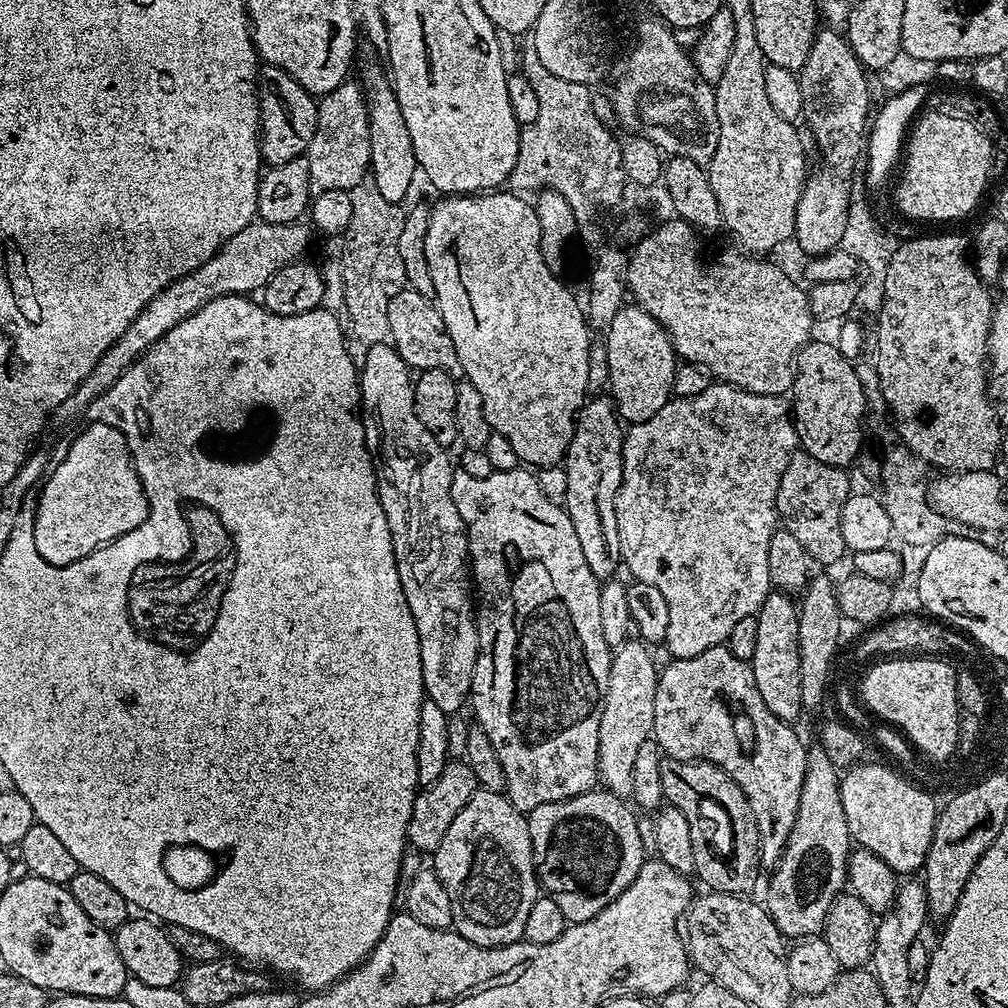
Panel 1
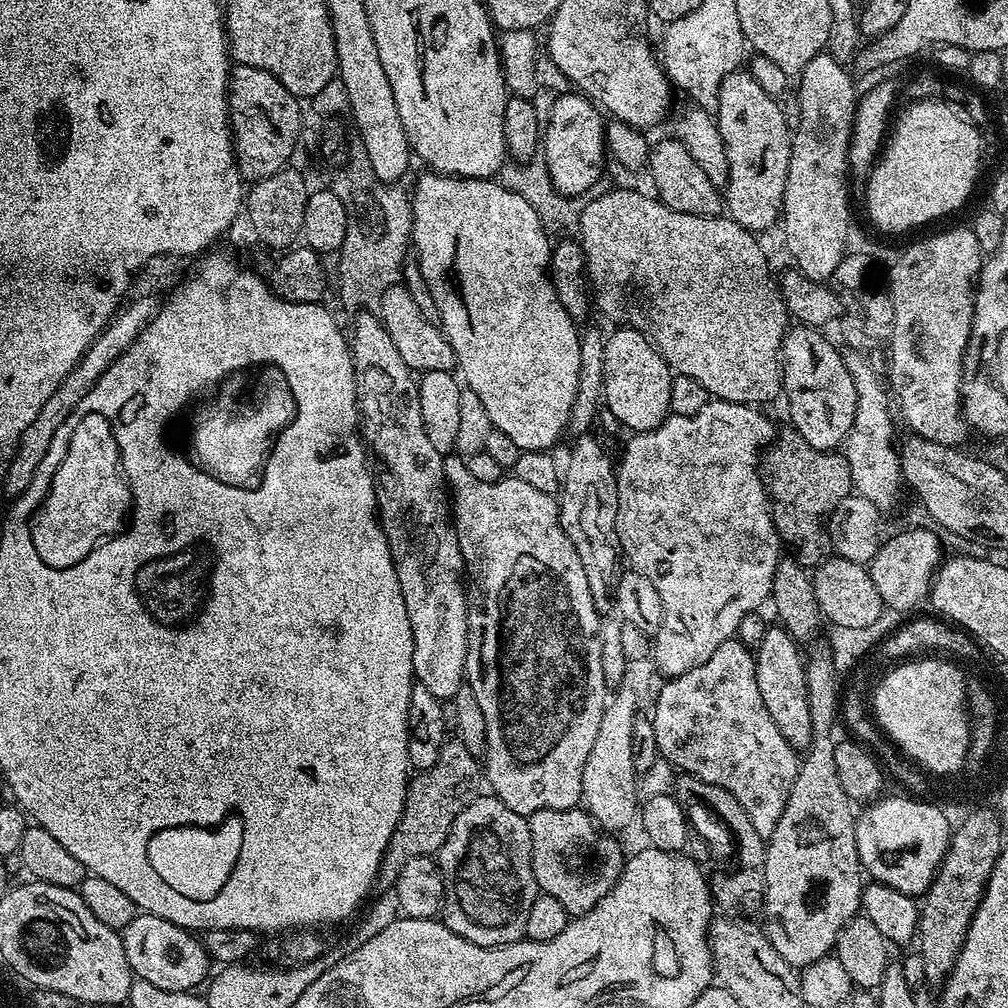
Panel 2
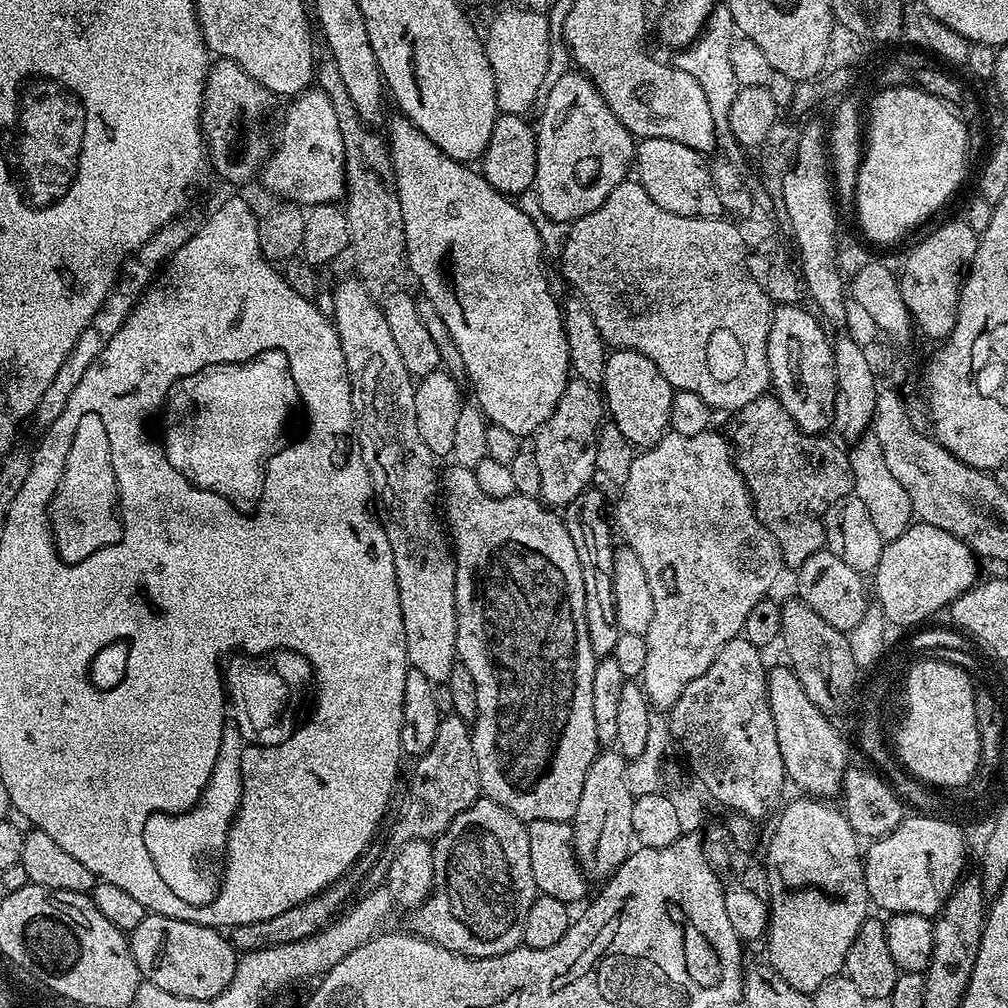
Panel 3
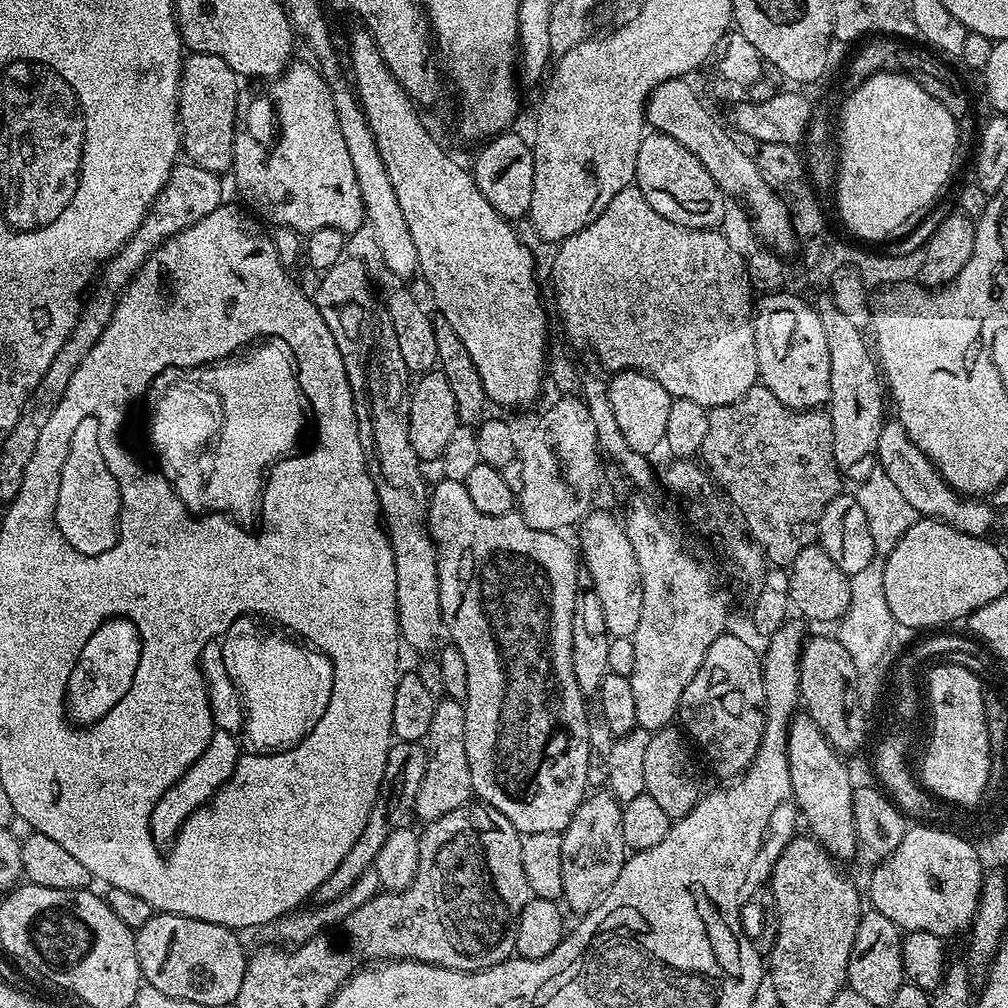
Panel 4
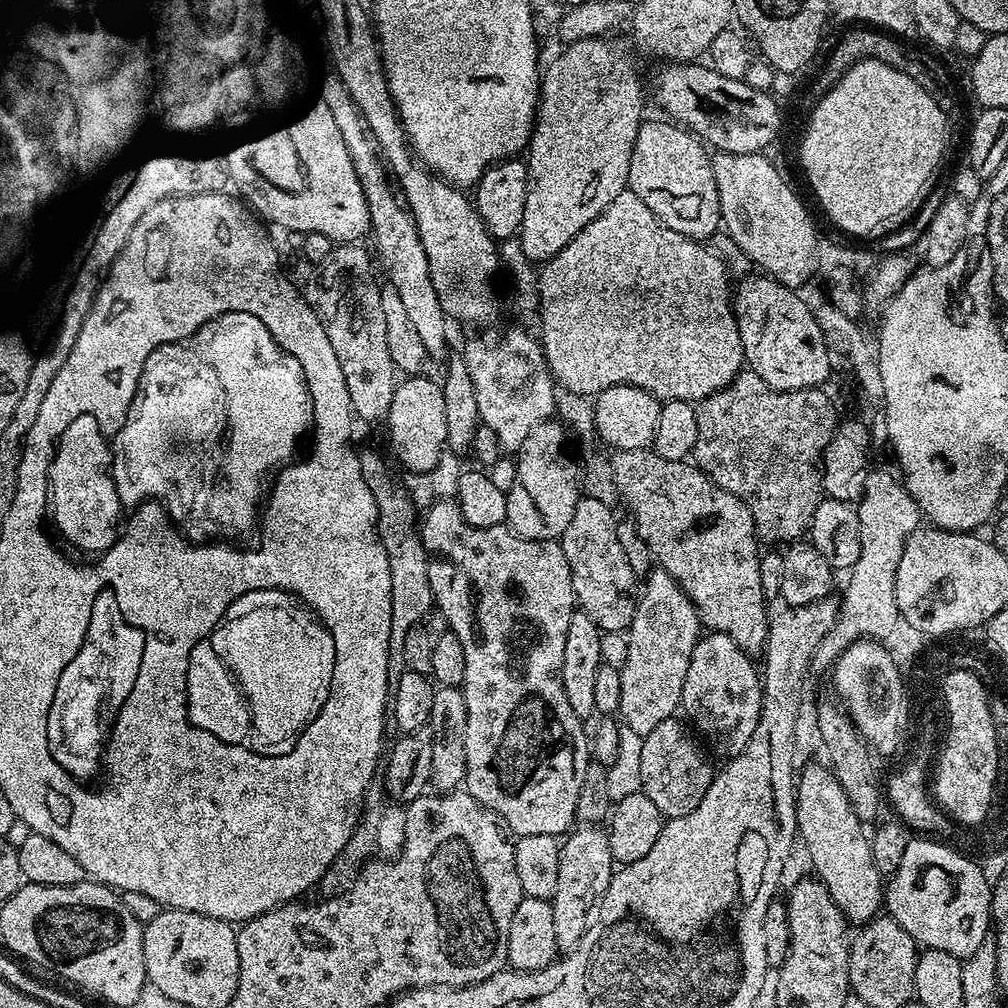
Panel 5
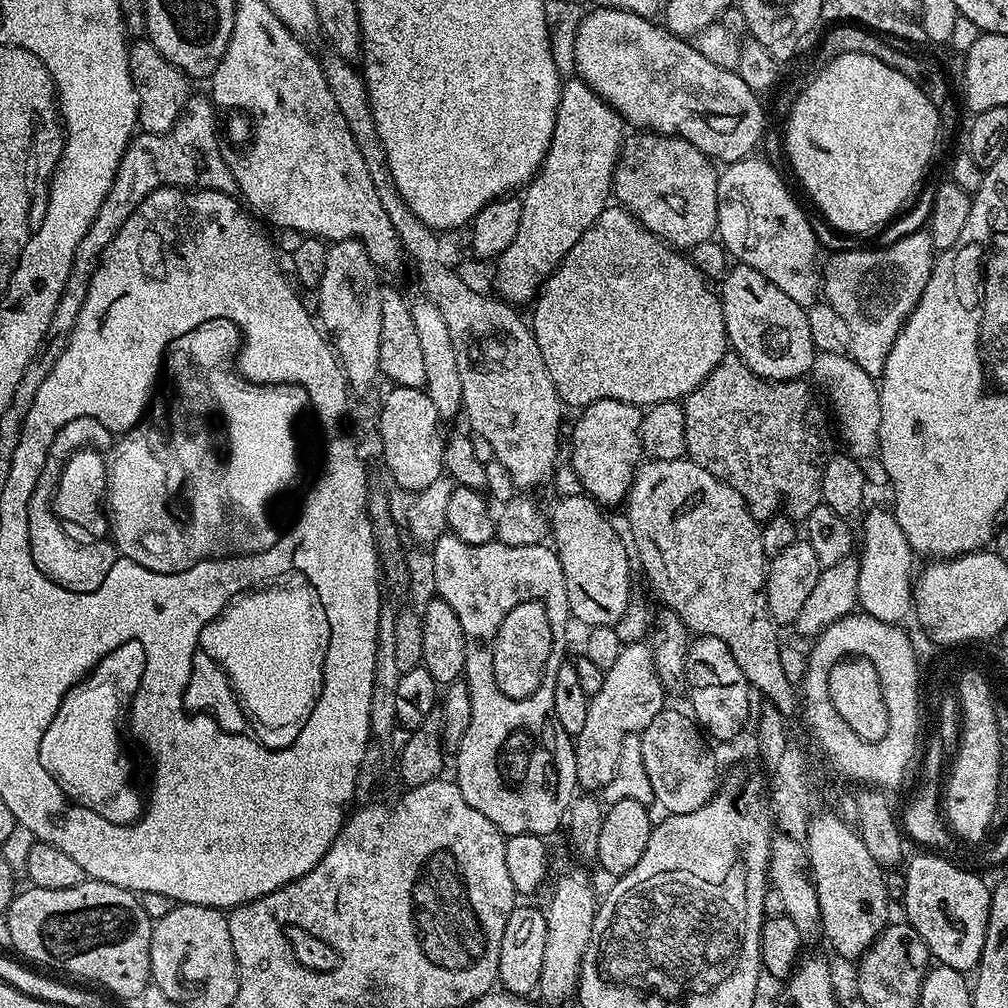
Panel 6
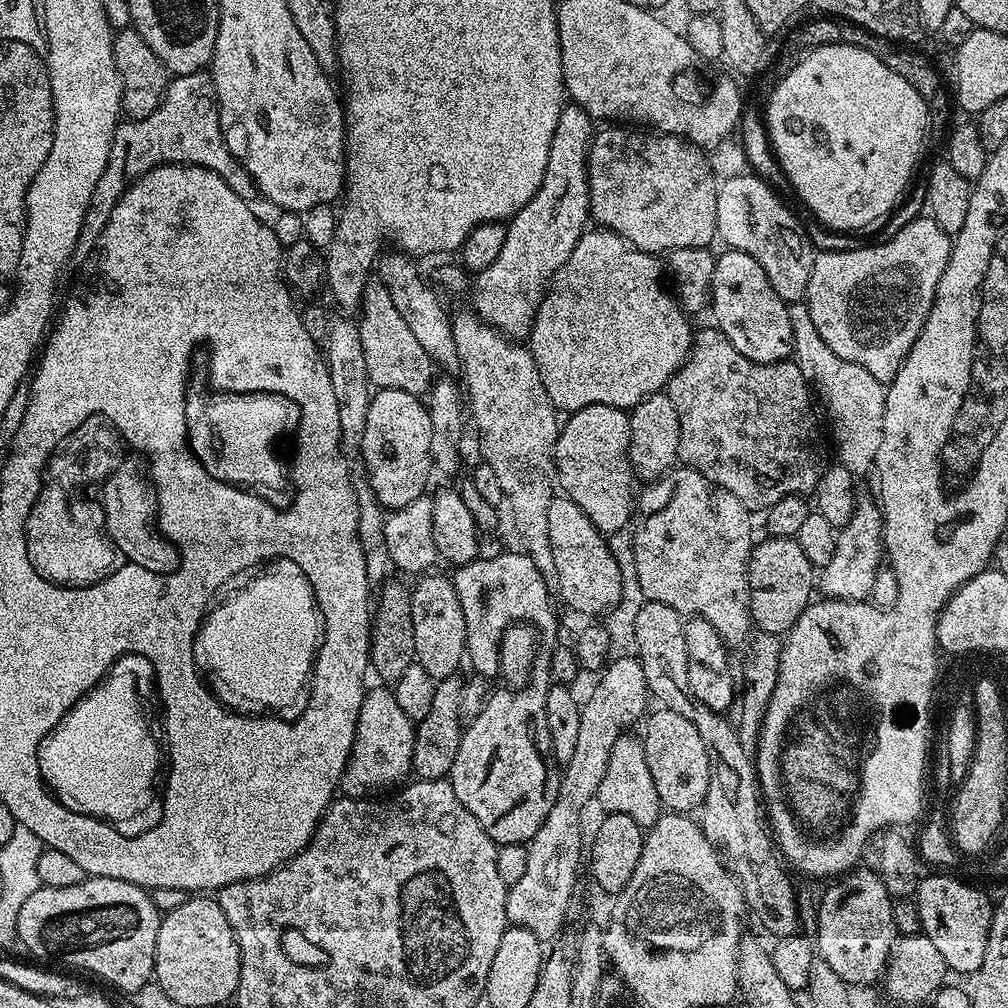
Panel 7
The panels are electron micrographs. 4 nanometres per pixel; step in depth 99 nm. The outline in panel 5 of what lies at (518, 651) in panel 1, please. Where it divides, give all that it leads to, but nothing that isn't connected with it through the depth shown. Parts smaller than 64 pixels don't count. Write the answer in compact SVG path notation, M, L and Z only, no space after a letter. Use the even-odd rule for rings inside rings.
M440 498L432 503L436 504L430 505L428 513L425 516L423 513L419 521L418 537L424 544L428 556L429 586L435 607L438 610L440 607L440 612L448 623L447 627L458 638L458 642L462 642L462 651L466 654L466 678L462 685L466 698L466 774L463 787L478 803L496 813L509 833L517 837L530 834L563 837L576 820L578 789L582 787L582 774L586 774L586 766L590 763L590 736L589 733L584 733L585 721L580 720L578 714L574 714L570 702L566 699L566 690L562 690L562 653L566 650L566 630L570 626L572 613L578 608L566 554L562 554L562 546L557 541L522 538L512 531L507 523L485 528L470 526L470 522L462 518L462 510L455 499ZM519 624L529 624L530 627L536 628L537 640L528 648L528 661L525 662L524 669L516 673L508 663L512 660L512 635L515 634Z

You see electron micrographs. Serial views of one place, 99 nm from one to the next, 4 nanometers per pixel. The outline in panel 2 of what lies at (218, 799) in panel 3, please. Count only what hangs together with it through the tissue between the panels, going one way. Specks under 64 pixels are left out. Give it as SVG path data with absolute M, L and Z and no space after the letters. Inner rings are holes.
M220 826L211 830L194 828L191 832L186 828L178 828L172 835L160 834L153 839L150 845L151 859L162 873L166 886L170 886L174 894L186 894L186 898L207 902L214 898L214 894L218 894L218 890L222 890L226 875L224 860L234 862L238 854L242 854L240 835L224 836L224 830Z

